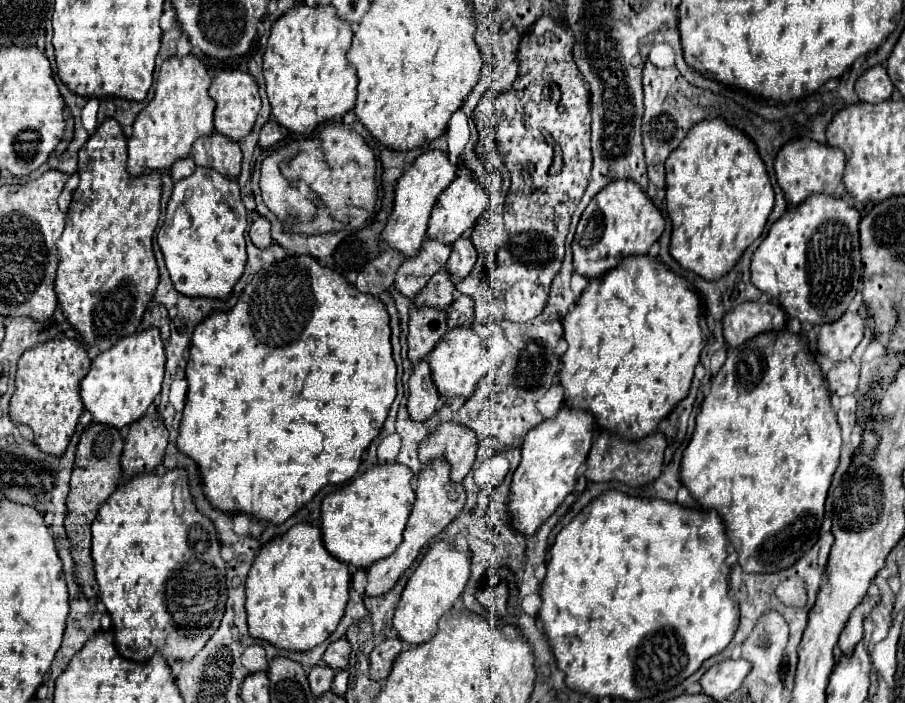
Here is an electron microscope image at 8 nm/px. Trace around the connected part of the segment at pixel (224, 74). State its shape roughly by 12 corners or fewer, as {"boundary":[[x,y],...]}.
{"boundary":[[222,70],[210,84],[214,132],[248,136],[260,112],[256,80]]}

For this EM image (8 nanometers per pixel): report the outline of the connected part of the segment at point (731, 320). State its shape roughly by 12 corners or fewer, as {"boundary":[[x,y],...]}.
{"boundary":[[746,302],[730,310],[724,338],[730,348],[760,332],[782,330],[786,314]]}

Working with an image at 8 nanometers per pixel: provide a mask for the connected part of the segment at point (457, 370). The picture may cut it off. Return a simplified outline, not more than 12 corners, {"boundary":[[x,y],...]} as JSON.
{"boundary":[[472,328],[448,330],[428,356],[440,396],[470,398],[502,356]]}

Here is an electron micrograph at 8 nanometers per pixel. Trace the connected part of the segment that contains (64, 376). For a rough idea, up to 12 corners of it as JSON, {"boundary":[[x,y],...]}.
{"boundary":[[74,338],[26,350],[10,420],[62,456],[90,358]]}

